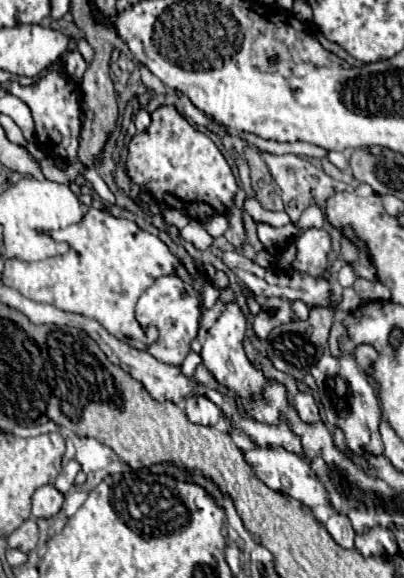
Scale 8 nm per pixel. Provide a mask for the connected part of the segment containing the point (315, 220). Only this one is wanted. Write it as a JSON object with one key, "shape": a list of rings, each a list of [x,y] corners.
{"shape":[[[308,208],[306,209],[299,220],[295,223],[297,227],[301,227],[302,229],[308,228],[322,228],[322,222],[319,222],[318,208]]]}

